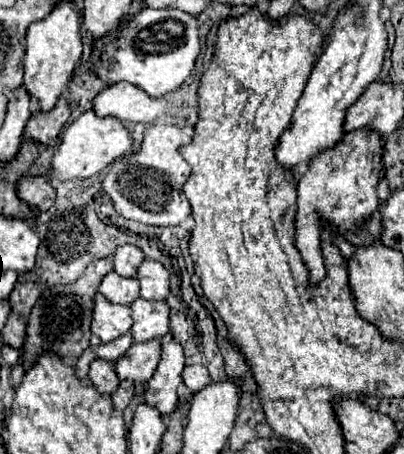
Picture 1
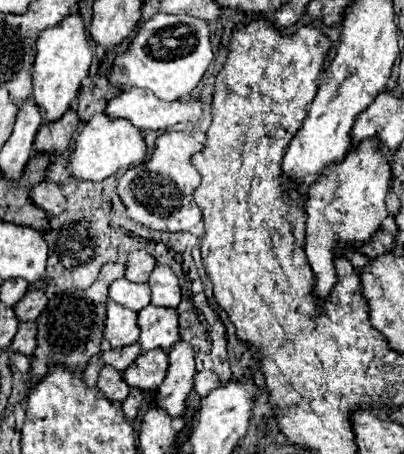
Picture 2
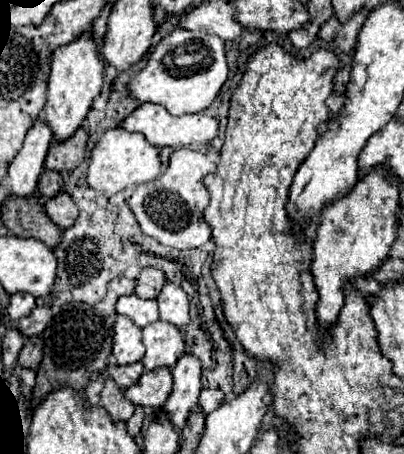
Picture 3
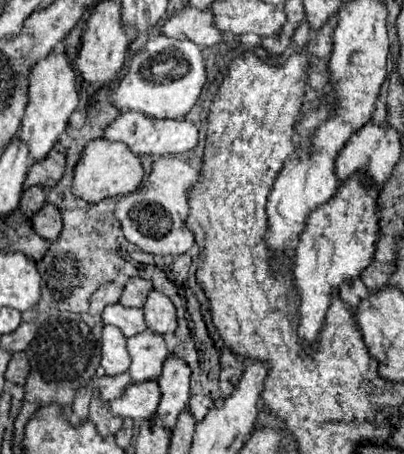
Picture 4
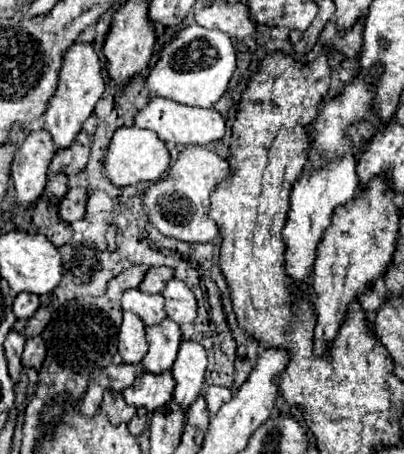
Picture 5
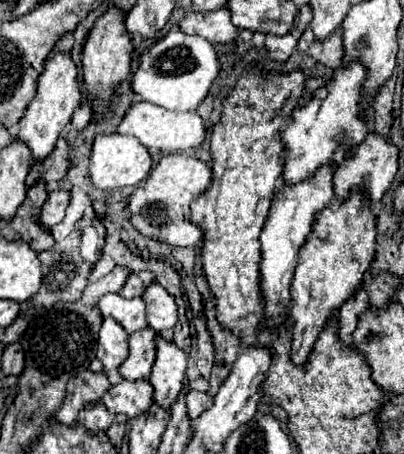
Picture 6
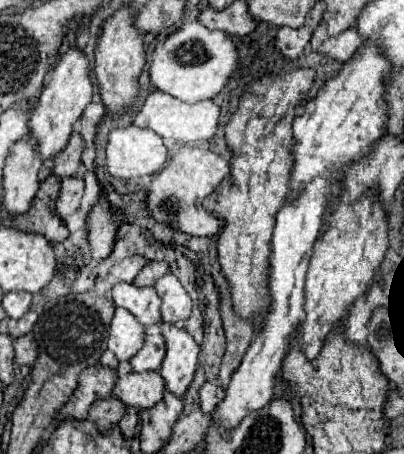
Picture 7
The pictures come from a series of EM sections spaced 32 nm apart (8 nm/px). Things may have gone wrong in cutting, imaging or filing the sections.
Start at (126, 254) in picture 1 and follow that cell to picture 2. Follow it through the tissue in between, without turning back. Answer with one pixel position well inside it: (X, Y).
(140, 264)

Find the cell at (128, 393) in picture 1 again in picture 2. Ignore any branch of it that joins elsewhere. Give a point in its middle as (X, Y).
(133, 403)

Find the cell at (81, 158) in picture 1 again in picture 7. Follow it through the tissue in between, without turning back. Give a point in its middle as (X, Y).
(132, 152)

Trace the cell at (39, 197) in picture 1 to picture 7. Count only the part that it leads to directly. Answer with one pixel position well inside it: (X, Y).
(71, 198)

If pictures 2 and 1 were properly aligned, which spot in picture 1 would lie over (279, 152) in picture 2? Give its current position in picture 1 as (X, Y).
(269, 145)

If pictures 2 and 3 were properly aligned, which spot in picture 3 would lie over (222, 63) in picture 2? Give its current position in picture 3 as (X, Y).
(235, 81)

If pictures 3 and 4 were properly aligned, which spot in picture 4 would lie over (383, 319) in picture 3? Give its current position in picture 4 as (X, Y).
(367, 319)

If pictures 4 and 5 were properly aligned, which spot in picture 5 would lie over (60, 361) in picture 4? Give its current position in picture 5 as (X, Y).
(76, 346)

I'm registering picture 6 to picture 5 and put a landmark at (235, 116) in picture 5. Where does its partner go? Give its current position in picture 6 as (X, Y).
(213, 121)

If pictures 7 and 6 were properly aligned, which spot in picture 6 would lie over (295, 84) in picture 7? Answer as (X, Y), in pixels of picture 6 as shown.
(282, 92)

